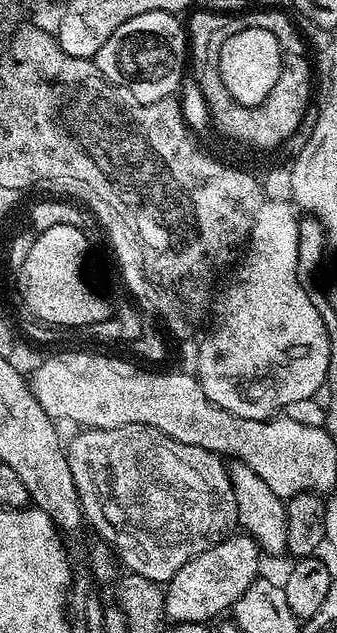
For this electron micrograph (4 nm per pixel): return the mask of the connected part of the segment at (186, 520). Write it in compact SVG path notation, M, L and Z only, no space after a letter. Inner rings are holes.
M146 424L86 428L77 433L72 441L67 441L66 455L80 495L80 507L87 523L96 527L101 541L111 541L112 516L132 531L121 534L120 552L118 548L119 559L120 556L124 559L129 573L157 582L173 580L190 558L210 550L233 531L236 499L225 461L219 455L207 452L202 446L178 442Z

